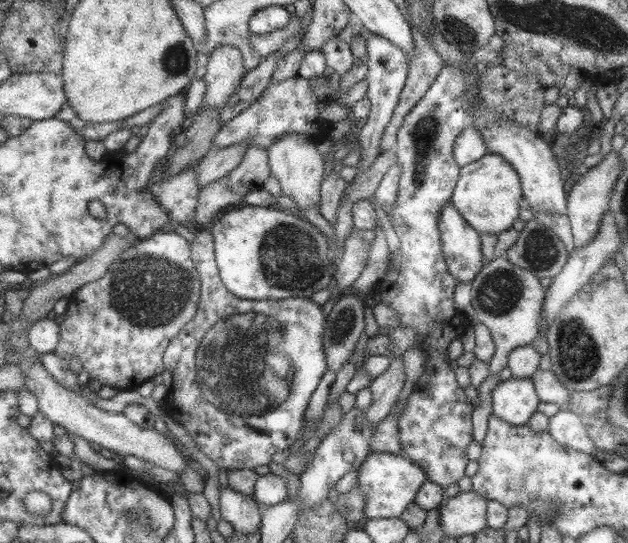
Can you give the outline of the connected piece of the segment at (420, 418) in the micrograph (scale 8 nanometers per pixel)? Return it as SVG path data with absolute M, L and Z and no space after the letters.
M464 52L464 60L466 60L464 69L458 69L452 65L441 67L438 75L427 87L426 93L406 113L396 133L394 152L400 177L394 206L389 209L391 215L389 221L400 241L400 247L388 255L383 279L372 291L380 297L379 303L384 303L394 310L400 321L399 327L411 328L414 331L415 346L424 353L425 368L415 383L416 394L413 392L409 394L405 402L406 409L398 418L398 439L400 439L403 456L423 469L427 481L442 489L452 483L457 483L458 479L464 476L464 469L469 461L466 457L466 446L473 440L471 413L474 405L466 400L464 388L456 384L456 375L447 360L449 343L460 337L465 327L462 327L462 321L454 319L454 315L459 312L452 300L452 291L457 283L454 277L448 274L437 227L439 212L442 212L449 203L459 175L460 166L453 157L454 140L465 127L473 123L470 104L474 100L474 95L470 95L470 92L474 92L474 88L477 87L481 69L471 52Z

